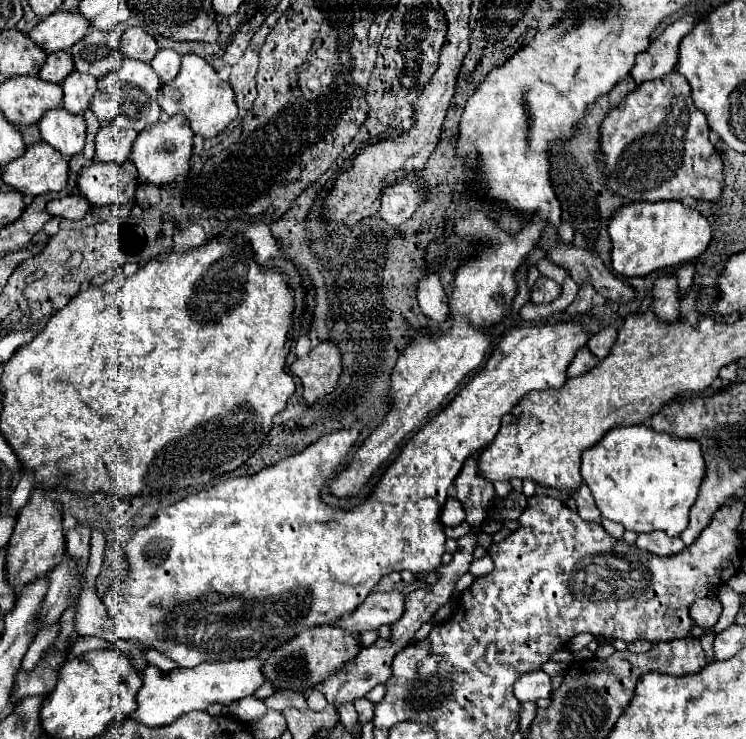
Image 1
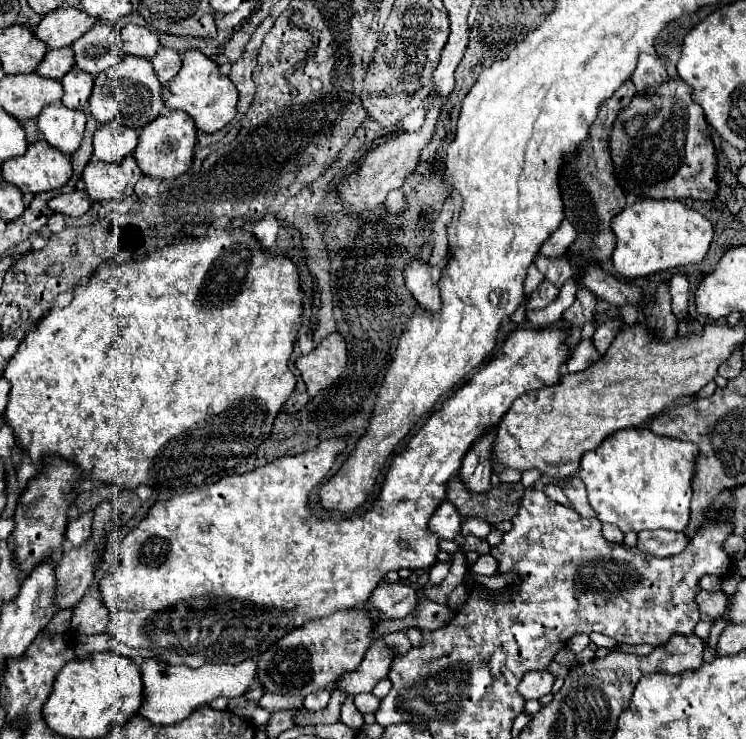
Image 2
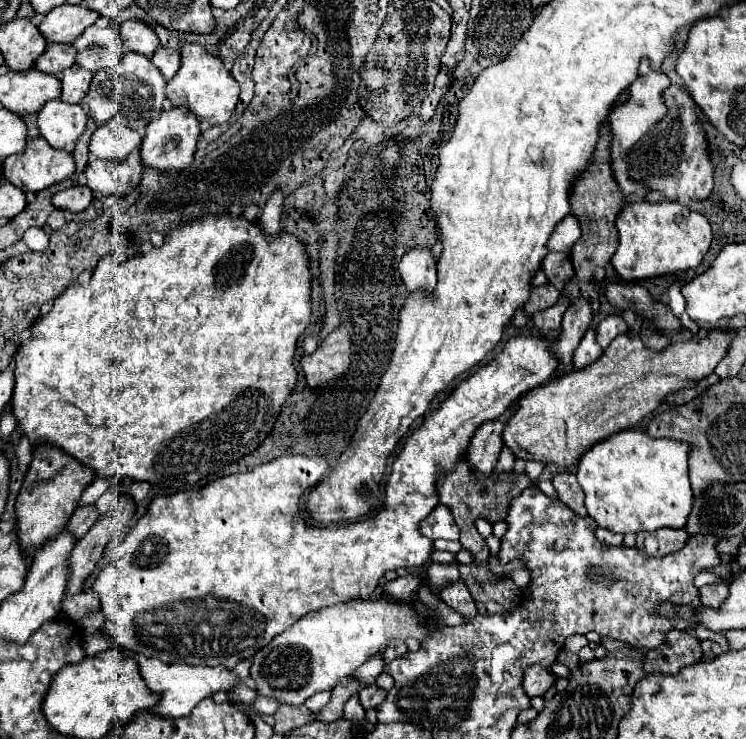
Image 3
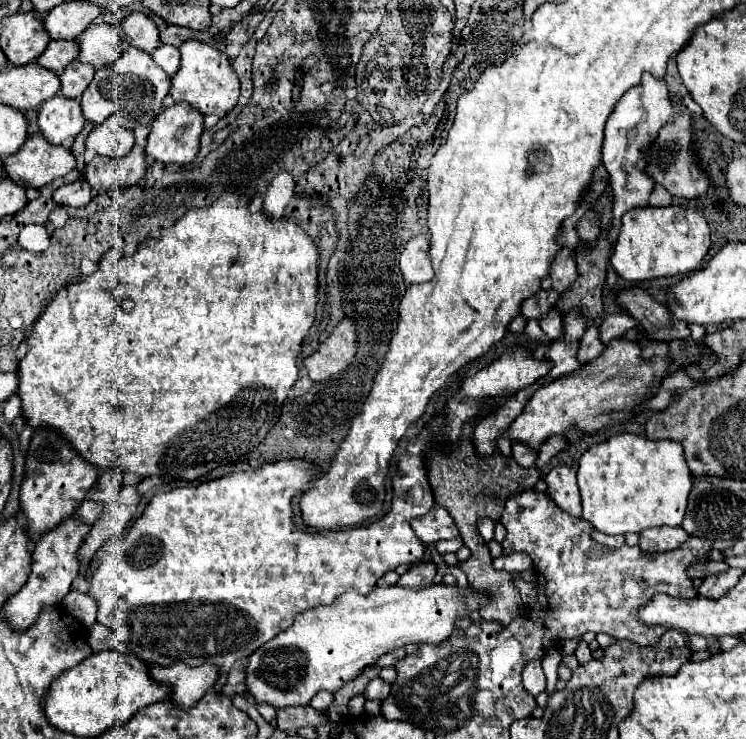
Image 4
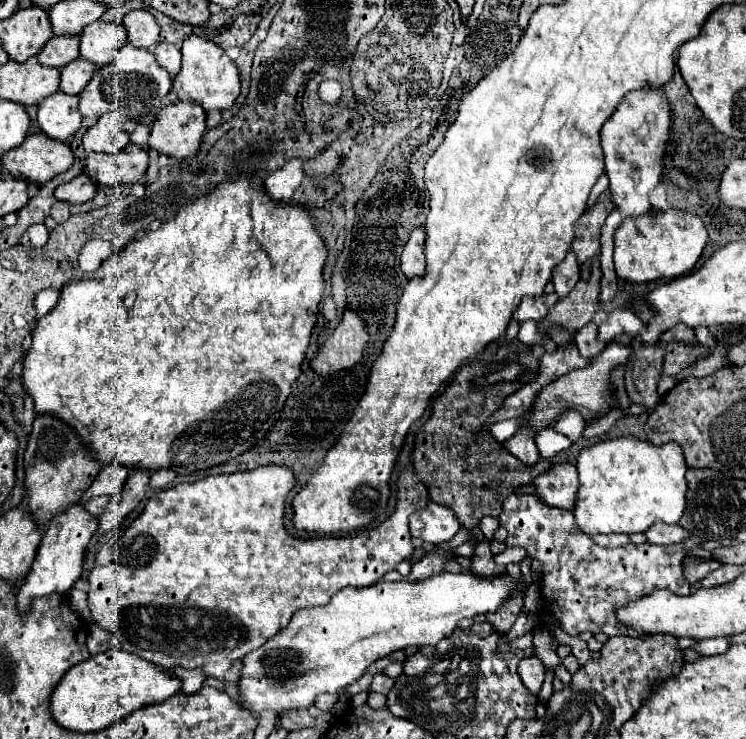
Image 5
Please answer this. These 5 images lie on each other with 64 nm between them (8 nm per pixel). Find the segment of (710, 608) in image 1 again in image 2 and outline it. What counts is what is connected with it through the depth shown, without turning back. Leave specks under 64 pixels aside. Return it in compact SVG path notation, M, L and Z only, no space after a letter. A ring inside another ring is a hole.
M702 590L696 596L696 604L700 610L700 618L710 618L710 620L718 620L720 614L724 614L726 610L726 594L724 592L706 592Z

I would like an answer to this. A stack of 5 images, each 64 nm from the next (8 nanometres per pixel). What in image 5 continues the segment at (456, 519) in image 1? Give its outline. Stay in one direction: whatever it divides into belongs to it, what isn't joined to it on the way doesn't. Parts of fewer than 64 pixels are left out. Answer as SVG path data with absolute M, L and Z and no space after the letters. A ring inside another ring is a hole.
M430 502L430 506L410 516L412 536L434 546L454 538L458 530L460 530L460 524L452 514L452 510L436 502Z

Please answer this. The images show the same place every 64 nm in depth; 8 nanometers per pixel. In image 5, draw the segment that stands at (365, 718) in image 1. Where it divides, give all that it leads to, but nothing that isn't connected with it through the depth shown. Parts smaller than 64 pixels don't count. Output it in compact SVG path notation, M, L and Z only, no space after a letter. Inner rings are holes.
M376 674L374 680L372 680L372 686L370 686L370 692L380 692L380 694L388 694L390 688L394 686L394 680L384 676L384 674Z

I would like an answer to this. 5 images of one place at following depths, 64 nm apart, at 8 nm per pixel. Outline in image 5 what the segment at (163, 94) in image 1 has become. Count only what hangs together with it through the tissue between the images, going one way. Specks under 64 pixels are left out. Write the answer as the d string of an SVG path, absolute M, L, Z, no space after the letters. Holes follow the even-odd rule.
M188 36L182 44L182 70L172 80L172 90L180 100L198 102L206 112L228 110L240 96L238 68L214 42L208 42L200 36Z

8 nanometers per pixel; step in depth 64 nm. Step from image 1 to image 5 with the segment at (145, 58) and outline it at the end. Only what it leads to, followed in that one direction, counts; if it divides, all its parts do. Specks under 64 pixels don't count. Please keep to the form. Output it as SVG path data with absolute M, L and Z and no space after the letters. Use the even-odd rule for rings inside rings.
M132 10L124 18L124 28L128 32L128 42L136 48L152 50L158 44L158 22L148 10Z

